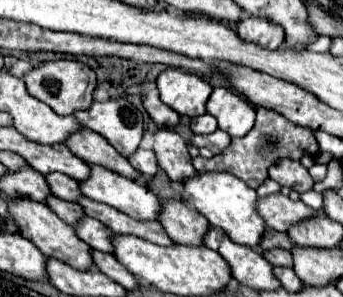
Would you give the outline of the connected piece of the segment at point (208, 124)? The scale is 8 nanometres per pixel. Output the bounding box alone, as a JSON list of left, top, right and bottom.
[191,113,217,135]

